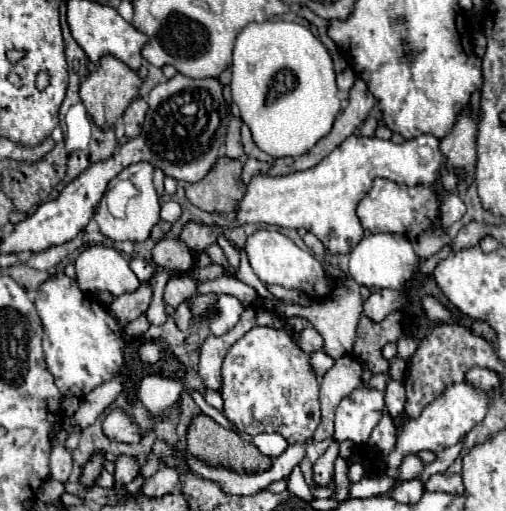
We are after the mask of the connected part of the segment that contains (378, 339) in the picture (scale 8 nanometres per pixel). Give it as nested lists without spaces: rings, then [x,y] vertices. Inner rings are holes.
[[[392,311],[380,323],[374,323],[366,317],[360,319],[354,357],[362,363],[364,369],[372,373],[388,373],[388,361],[382,355],[382,347],[390,341],[398,341],[404,335],[400,319],[400,311]]]

